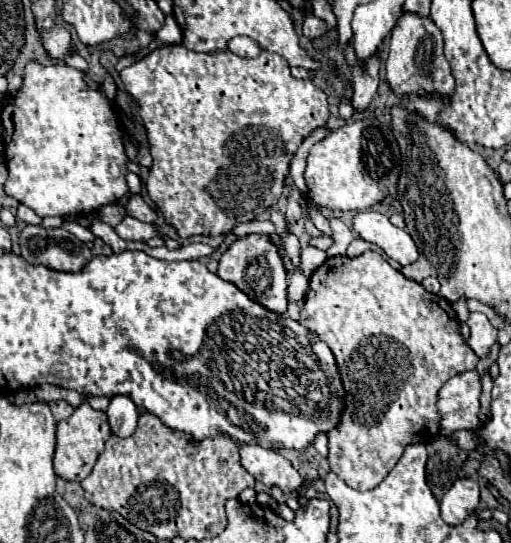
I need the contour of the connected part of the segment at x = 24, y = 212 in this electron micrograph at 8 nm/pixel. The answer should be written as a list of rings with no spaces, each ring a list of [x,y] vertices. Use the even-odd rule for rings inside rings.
[[[19,205],[19,207],[17,207],[17,217],[19,217],[21,221],[29,223],[29,225],[39,225],[39,223],[41,223],[41,217],[39,217],[33,209],[29,209],[29,207],[25,207],[25,205]]]

